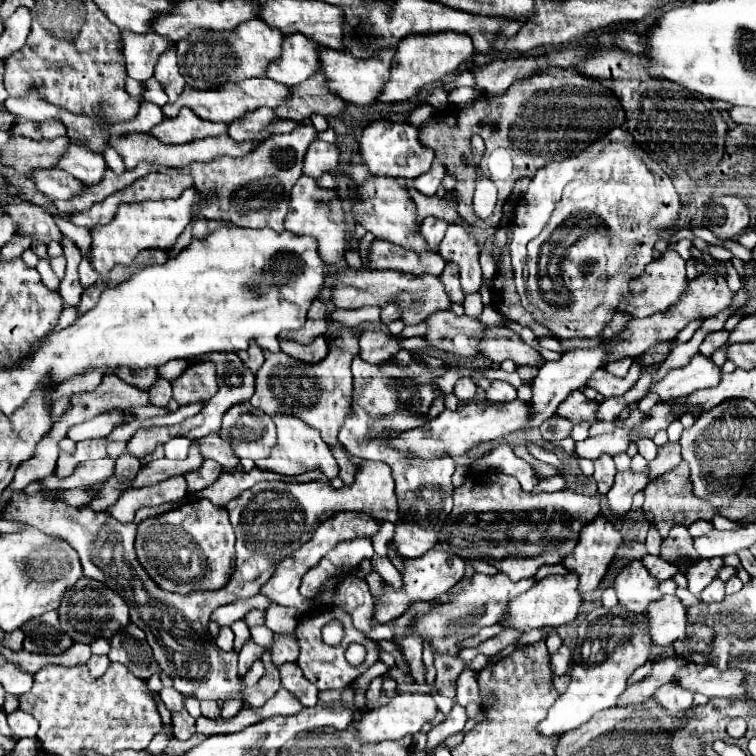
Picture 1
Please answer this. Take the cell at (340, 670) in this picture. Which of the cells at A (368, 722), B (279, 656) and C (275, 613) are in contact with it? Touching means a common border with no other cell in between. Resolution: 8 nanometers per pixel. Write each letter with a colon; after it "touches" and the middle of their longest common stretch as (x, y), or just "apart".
A: apart
B: touches (297, 646)
C: touches (296, 624)

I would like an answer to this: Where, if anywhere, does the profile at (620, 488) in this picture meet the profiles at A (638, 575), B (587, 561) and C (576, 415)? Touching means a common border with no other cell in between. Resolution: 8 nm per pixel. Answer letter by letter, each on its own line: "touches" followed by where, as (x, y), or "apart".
A: apart
B: touches (610, 517)
C: apart

